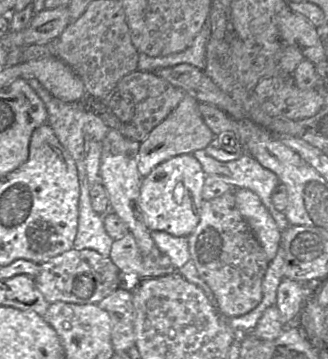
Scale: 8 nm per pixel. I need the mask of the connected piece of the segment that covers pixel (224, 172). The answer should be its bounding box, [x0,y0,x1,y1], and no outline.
[192,149,290,230]

